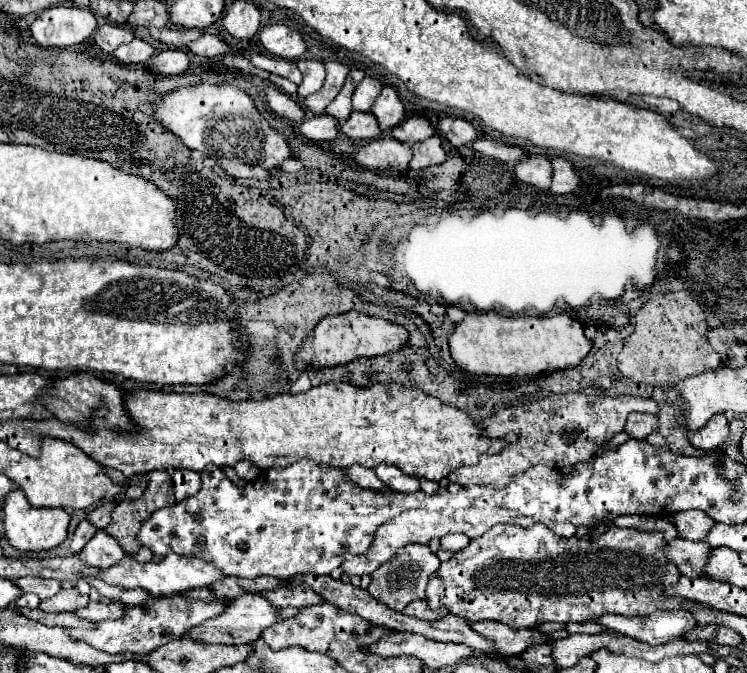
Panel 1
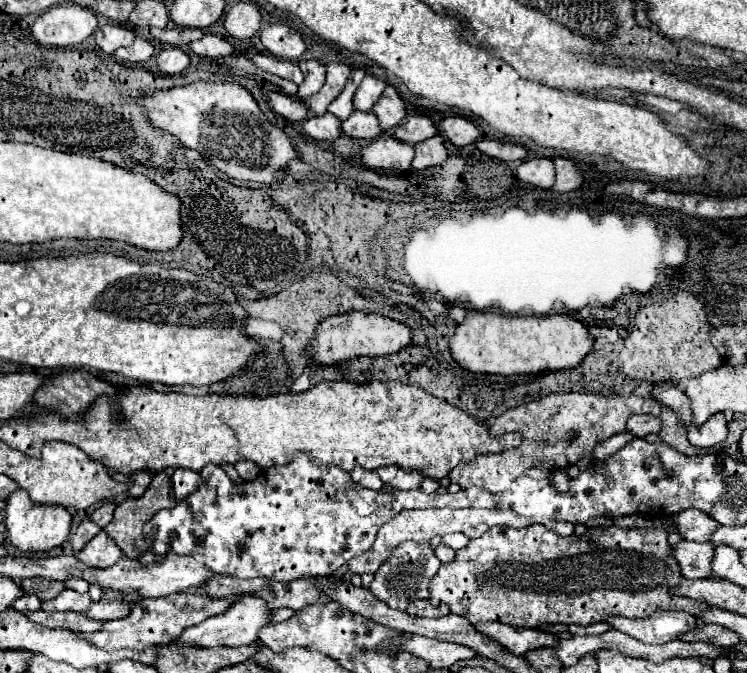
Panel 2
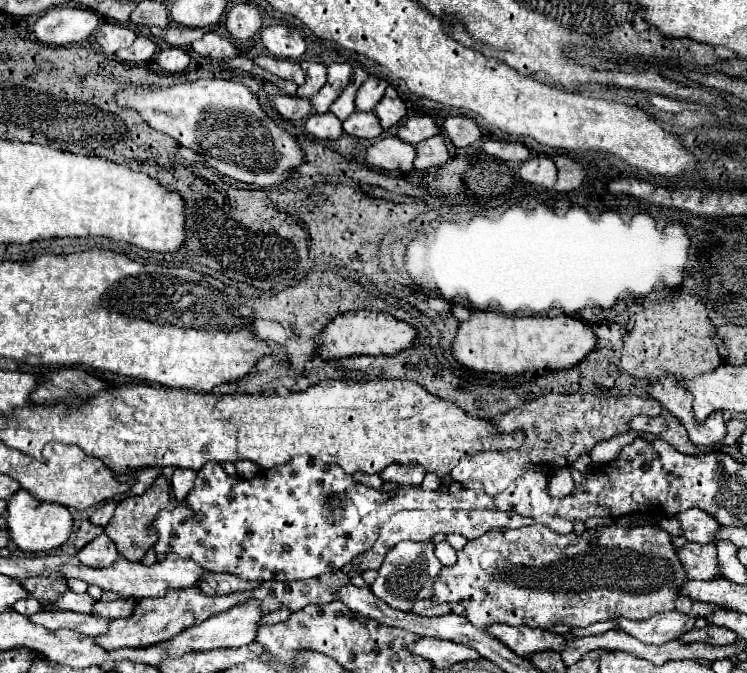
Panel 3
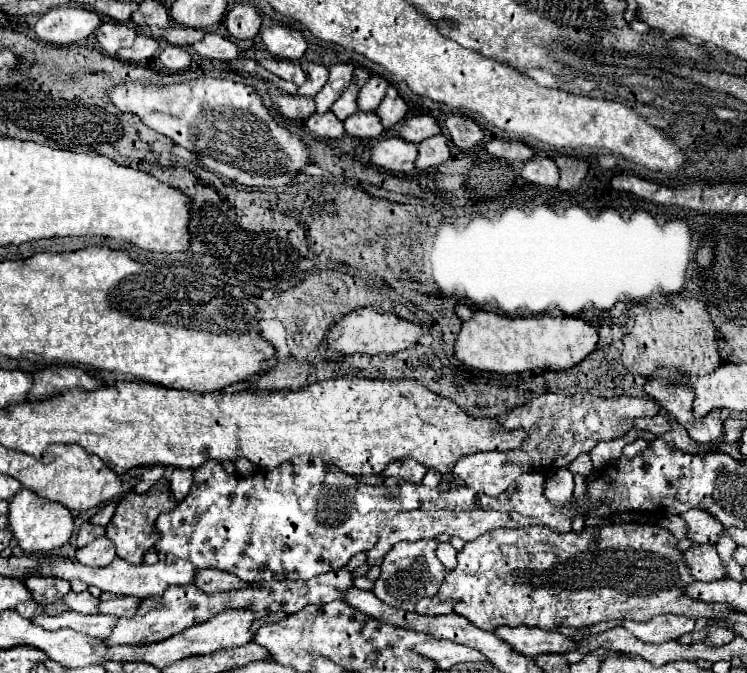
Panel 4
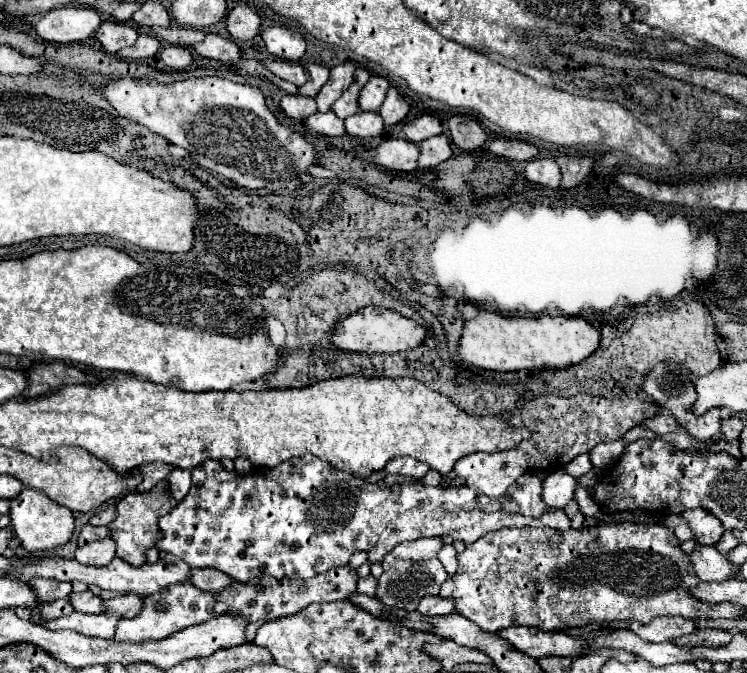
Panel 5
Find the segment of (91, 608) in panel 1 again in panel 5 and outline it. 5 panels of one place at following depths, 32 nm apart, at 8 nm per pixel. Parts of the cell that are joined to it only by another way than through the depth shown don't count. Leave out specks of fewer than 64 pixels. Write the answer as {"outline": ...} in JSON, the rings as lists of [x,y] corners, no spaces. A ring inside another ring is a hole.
{"outline":[[[114,596],[102,604],[104,612],[114,612],[122,618],[132,618],[136,612],[140,612],[142,600],[138,596]]]}

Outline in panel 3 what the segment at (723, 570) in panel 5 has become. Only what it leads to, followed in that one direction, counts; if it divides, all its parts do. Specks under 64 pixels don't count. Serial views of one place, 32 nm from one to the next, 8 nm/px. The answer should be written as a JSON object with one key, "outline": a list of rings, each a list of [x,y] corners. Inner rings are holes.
{"outline":[[[688,542],[676,550],[684,572],[690,580],[712,580],[716,578],[716,546]]]}

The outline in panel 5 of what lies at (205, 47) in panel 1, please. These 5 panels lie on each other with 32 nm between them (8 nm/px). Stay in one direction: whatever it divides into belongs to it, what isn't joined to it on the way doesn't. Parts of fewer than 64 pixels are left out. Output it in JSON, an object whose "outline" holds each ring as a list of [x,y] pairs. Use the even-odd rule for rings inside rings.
{"outline":[[[206,34],[206,38],[202,42],[194,44],[194,50],[204,58],[214,58],[214,60],[222,60],[222,62],[240,58],[238,46],[218,34]]]}

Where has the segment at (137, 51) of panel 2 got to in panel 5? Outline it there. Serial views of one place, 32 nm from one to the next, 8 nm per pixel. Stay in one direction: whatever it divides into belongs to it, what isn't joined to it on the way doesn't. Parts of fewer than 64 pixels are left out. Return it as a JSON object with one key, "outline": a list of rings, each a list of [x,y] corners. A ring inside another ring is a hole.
{"outline":[[[140,34],[134,46],[118,52],[118,58],[122,58],[122,60],[144,60],[144,58],[156,56],[158,50],[160,50],[160,42],[154,36]]]}

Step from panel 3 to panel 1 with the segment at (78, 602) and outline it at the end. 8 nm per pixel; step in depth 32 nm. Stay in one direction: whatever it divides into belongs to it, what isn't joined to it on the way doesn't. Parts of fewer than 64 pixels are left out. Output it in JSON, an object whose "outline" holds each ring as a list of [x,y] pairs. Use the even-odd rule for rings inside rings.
{"outline":[[[76,588],[70,590],[60,590],[56,596],[46,598],[40,602],[40,610],[44,612],[66,612],[66,610],[74,610],[78,606],[88,604],[88,596],[82,596]]]}

